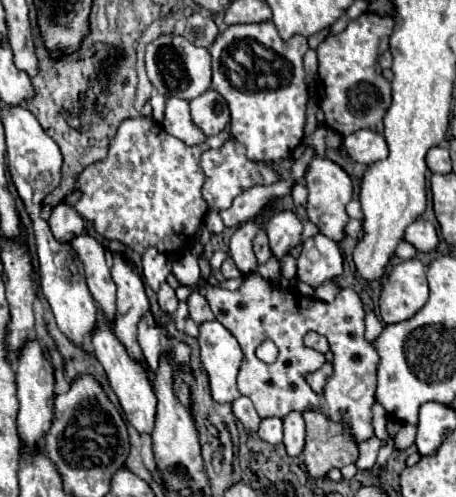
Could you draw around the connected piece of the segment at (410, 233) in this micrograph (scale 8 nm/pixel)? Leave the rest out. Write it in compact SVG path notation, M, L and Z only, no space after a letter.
M414 220L406 232L404 232L404 240L410 242L416 250L420 252L430 252L438 246L438 234L436 234L436 228L428 222L428 220Z

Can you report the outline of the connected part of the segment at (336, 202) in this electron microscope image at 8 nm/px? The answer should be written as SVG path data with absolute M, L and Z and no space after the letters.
M314 156L308 172L306 172L306 188L308 188L308 202L306 202L306 214L308 220L328 238L332 238L334 242L342 242L346 232L346 224L350 220L350 216L346 214L346 204L352 200L352 180L350 176L332 160L328 158L318 158Z

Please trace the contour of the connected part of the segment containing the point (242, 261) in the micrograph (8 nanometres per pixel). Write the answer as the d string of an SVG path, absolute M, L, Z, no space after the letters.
M246 222L246 224L236 228L236 232L230 240L230 256L232 256L232 260L236 262L236 266L242 274L254 272L258 268L258 260L252 252L252 240L254 240L258 230L260 230L258 224Z

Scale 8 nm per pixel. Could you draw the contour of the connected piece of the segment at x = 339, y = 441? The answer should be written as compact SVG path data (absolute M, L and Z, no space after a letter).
M306 410L302 416L306 420L306 448L302 452L302 460L304 460L306 470L312 480L324 478L332 468L342 468L342 466L354 464L358 460L358 446L340 424L328 420L326 416L322 416L320 412L314 412L314 410Z

